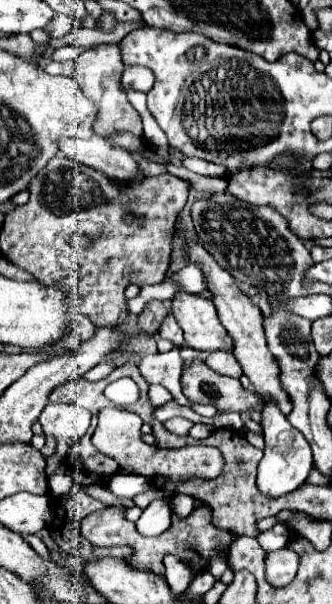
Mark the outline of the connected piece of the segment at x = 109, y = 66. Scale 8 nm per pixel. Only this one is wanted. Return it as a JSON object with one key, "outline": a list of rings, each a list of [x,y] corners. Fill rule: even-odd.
{"outline":[[[99,44],[93,46],[91,50],[79,54],[77,58],[77,68],[75,68],[75,80],[81,86],[81,90],[85,90],[85,94],[93,100],[93,104],[97,106],[97,124],[93,124],[93,128],[97,130],[97,134],[101,136],[113,136],[117,132],[131,132],[135,136],[143,136],[143,128],[141,128],[141,116],[137,114],[137,110],[127,102],[125,94],[119,88],[119,80],[123,74],[123,62],[121,62],[121,54],[119,48],[113,44]]]}

